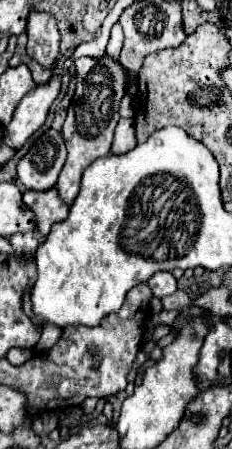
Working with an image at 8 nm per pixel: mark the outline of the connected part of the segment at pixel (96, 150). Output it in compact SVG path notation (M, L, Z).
M107 55L103 59L79 57L73 61L77 67L77 89L63 123L63 141L67 147L67 161L57 179L55 189L59 191L63 203L71 205L79 191L79 181L83 171L99 157L105 157L113 143L113 131L119 121L119 101L125 95L125 75L123 67L111 61Z

